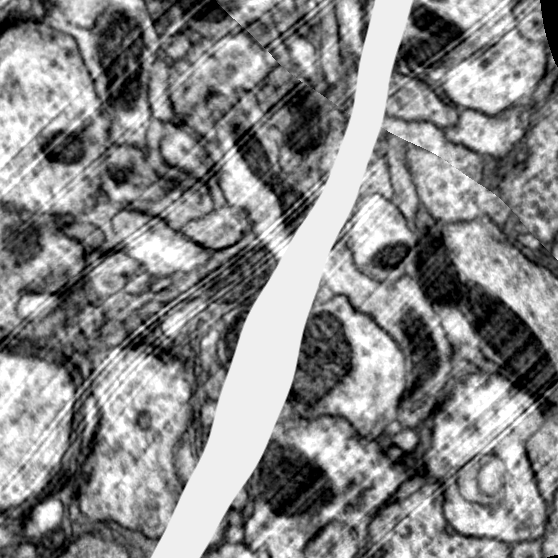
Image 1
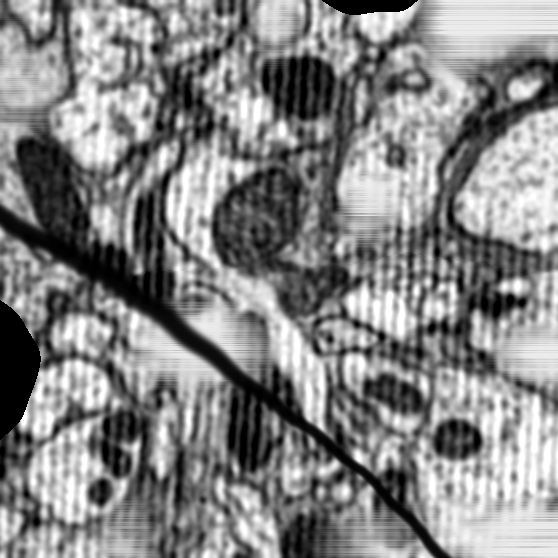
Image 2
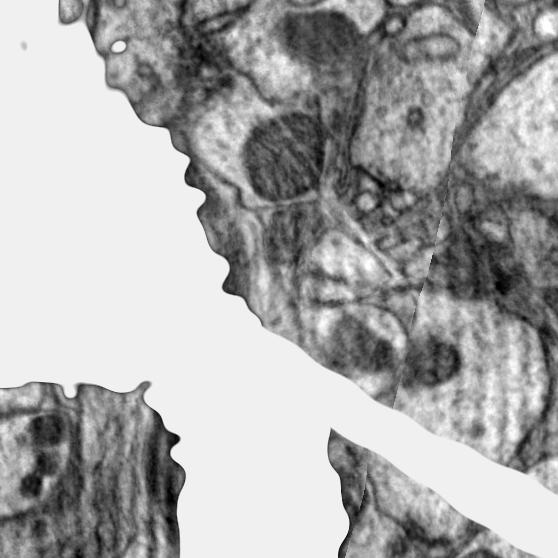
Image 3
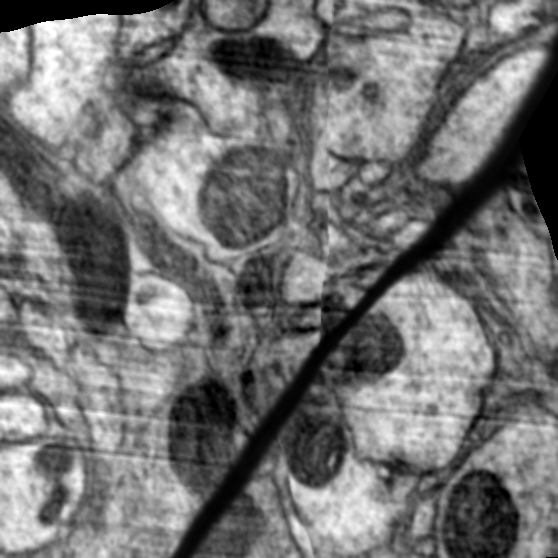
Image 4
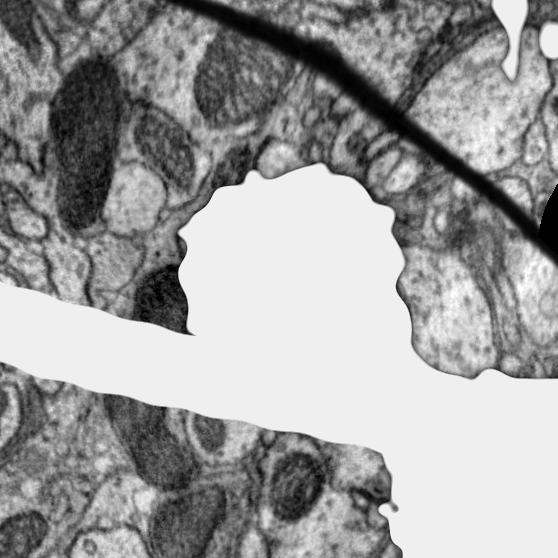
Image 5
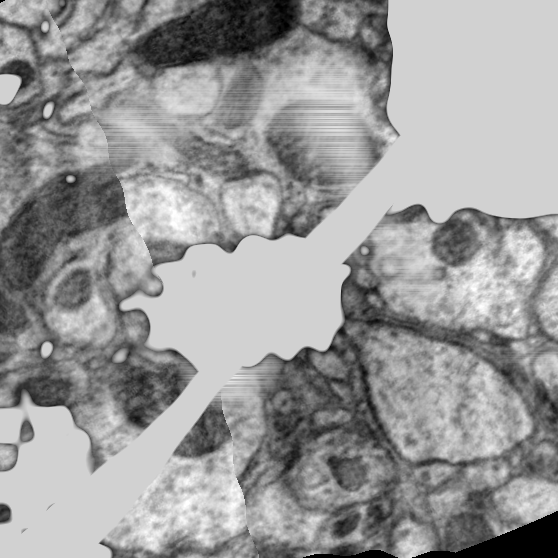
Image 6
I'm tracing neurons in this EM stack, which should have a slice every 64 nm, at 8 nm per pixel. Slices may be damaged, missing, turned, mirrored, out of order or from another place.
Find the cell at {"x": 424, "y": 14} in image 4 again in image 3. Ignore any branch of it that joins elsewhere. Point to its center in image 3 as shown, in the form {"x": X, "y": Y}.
{"x": 414, "y": 117}

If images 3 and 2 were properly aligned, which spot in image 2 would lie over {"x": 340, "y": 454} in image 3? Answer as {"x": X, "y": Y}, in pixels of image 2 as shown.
{"x": 395, "y": 453}

